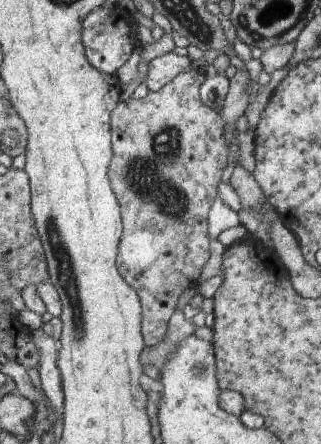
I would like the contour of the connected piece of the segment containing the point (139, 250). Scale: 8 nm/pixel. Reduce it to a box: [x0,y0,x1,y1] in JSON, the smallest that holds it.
[110,67,228,347]

